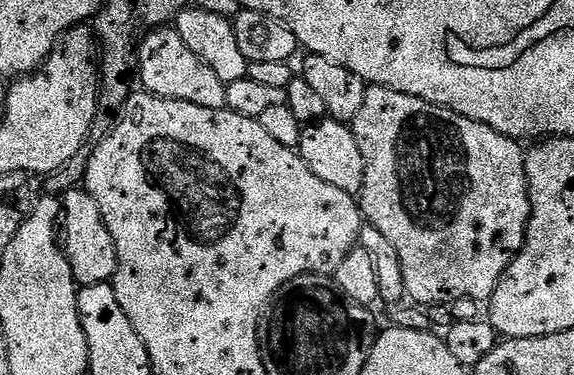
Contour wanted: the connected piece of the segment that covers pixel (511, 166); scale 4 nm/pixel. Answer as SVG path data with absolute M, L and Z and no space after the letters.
M378 84L366 87L363 106L359 109L359 114L355 114L351 127L365 159L365 184L359 193L361 215L368 224L375 226L375 230L379 230L379 234L383 234L383 238L387 238L387 242L391 242L391 246L395 246L395 254L403 266L403 282L408 299L421 306L428 306L427 304L448 306L456 300L478 302L490 300L495 294L495 286L499 286L499 278L519 254L529 225L529 187L525 173L526 149L510 136L491 130L491 126L483 122L475 122L463 114L455 114L431 102L423 102L423 98L415 98L411 94L403 94L399 90L391 90L387 86Z

